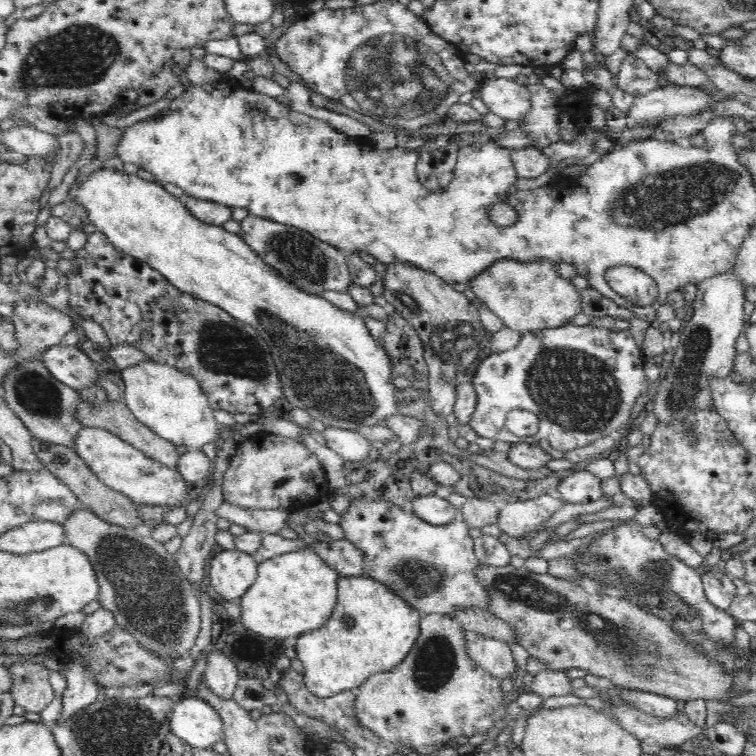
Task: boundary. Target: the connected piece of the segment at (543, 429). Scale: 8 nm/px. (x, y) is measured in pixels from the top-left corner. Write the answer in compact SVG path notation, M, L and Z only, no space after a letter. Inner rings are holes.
M568 323L558 328L525 331L516 348L492 353L477 368L472 383L478 402L469 424L478 436L484 438L531 445L548 440L554 450L563 453L588 446L602 437L616 436L628 424L638 397L651 386L644 375L645 361L645 355L638 348L630 329L616 332L590 324ZM514 409L529 410L538 416L538 430L534 436L520 437L506 428L506 414Z

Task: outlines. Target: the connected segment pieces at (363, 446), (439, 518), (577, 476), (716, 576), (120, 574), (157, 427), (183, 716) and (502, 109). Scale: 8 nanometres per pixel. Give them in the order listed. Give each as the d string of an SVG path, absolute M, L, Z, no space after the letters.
M326 427L322 434L327 447L338 453L345 462L367 462L375 455L372 442L358 431Z
M435 494L415 497L413 500L413 512L431 525L450 524L460 515L460 511L450 502L444 498L439 498Z
M578 470L562 479L558 485L558 492L566 503L594 502L603 495L600 489L601 479L588 471Z
M722 568L704 572L701 582L705 590L704 595L710 604L722 610L728 610L736 596L737 588L729 576L723 573Z
M78 504L78 508L74 508L62 524L66 535L64 545L86 553L93 564L99 585L96 601L100 604L100 609L108 610L115 615L116 628L132 633L140 647L164 660L176 660L184 656L194 646L201 631L201 604L199 592L178 567L176 556L170 554L164 544L154 540L150 529L142 525L126 528L110 524L98 518L85 504Z
M150 358L120 370L124 382L123 400L126 407L156 435L174 443L177 446L184 444L190 450L201 450L204 444L212 442L218 434L218 423L212 415L212 408L208 404L206 395L202 392L200 383L189 374L176 370L168 364L160 364Z
M187 697L186 700L177 699L169 716L171 732L182 742L193 748L212 749L212 746L223 738L223 720L210 703L202 699Z
M490 77L477 94L490 112L510 125L530 111L530 92L527 84L518 86L514 80Z

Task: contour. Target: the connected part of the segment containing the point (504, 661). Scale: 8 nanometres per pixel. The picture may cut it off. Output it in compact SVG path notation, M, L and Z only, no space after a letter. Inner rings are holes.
M466 631L465 640L469 658L491 676L503 681L508 674L514 673L515 661L506 641L474 631Z

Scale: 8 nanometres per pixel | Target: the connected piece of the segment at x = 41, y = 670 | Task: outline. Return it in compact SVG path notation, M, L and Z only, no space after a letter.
M15 662L9 666L14 679L12 697L15 704L27 712L42 712L53 702L54 690L49 682L48 669L36 662Z

